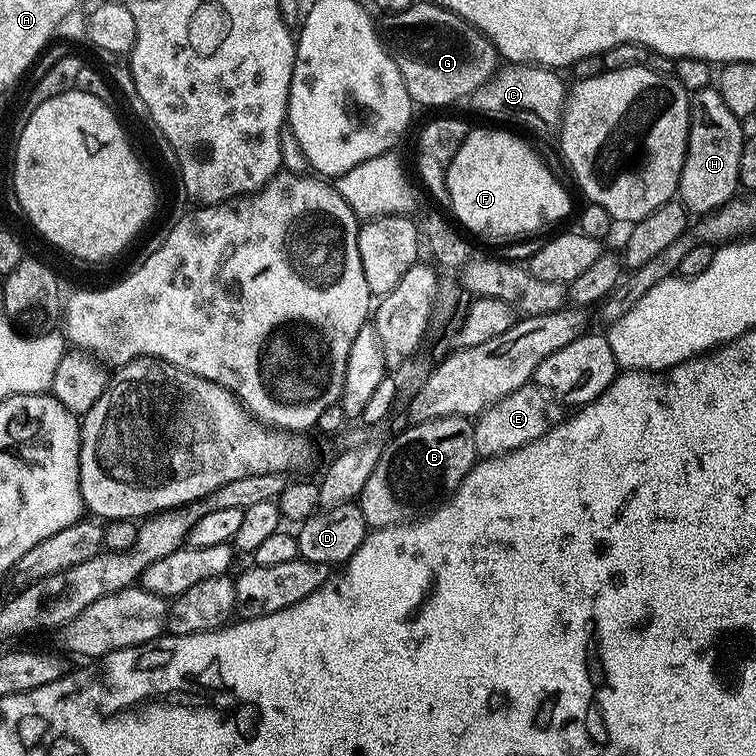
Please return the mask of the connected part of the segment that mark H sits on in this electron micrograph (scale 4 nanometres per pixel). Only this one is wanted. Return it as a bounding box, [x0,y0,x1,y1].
[678,86,746,214]

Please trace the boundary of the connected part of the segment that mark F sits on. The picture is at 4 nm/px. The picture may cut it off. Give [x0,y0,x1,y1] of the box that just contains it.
[446,127,572,240]

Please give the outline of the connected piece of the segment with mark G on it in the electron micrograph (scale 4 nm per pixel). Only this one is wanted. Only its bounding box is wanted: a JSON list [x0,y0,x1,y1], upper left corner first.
[378,2,498,110]

